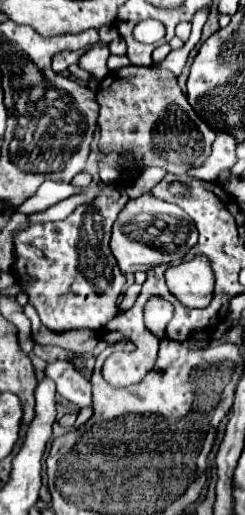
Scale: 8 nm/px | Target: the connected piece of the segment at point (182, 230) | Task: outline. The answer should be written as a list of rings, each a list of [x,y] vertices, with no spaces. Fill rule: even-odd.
[[[130,200],[130,204],[118,214],[118,218],[114,222],[110,248],[118,260],[120,270],[124,274],[128,274],[128,272],[138,272],[138,270],[146,272],[154,266],[180,260],[196,242],[198,242],[198,230],[186,214],[178,214],[178,216],[172,216],[172,214],[134,214],[132,200]]]

